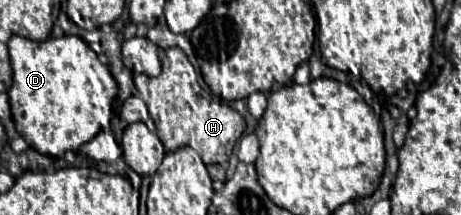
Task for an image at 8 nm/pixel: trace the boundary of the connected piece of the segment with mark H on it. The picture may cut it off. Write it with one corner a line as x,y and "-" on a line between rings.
169,47
169,51
165,51
159,77
135,74
133,81
139,96
149,107
157,135
167,151
177,151
179,147
189,145
201,155
205,165
225,165
229,161
237,139
245,131
245,119
228,102
201,89
195,67
179,47

